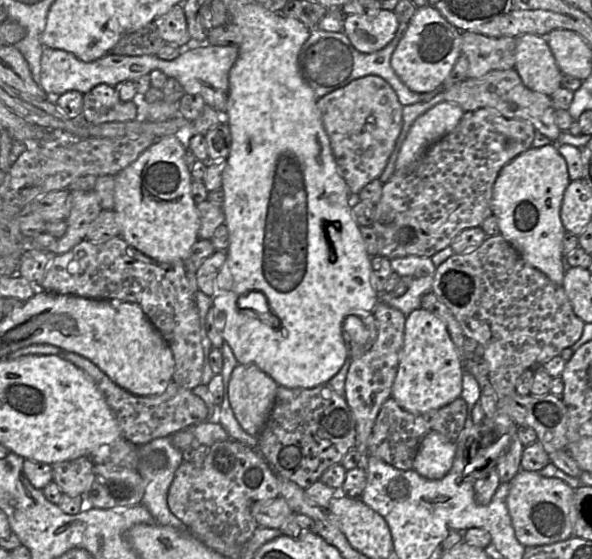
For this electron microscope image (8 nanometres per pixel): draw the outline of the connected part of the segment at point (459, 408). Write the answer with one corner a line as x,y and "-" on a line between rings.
391,396
382,405
368,439
370,456
375,456
400,470
413,470
413,461
423,438
431,431
437,431
456,442
465,426
467,404
462,397
439,409
423,414
412,414
400,407

